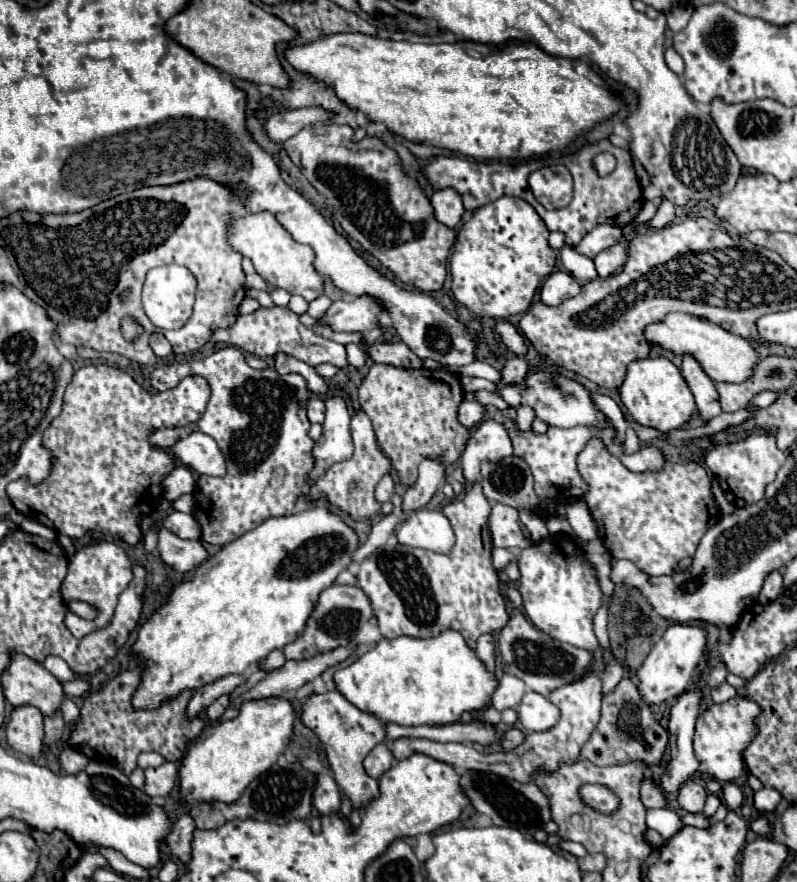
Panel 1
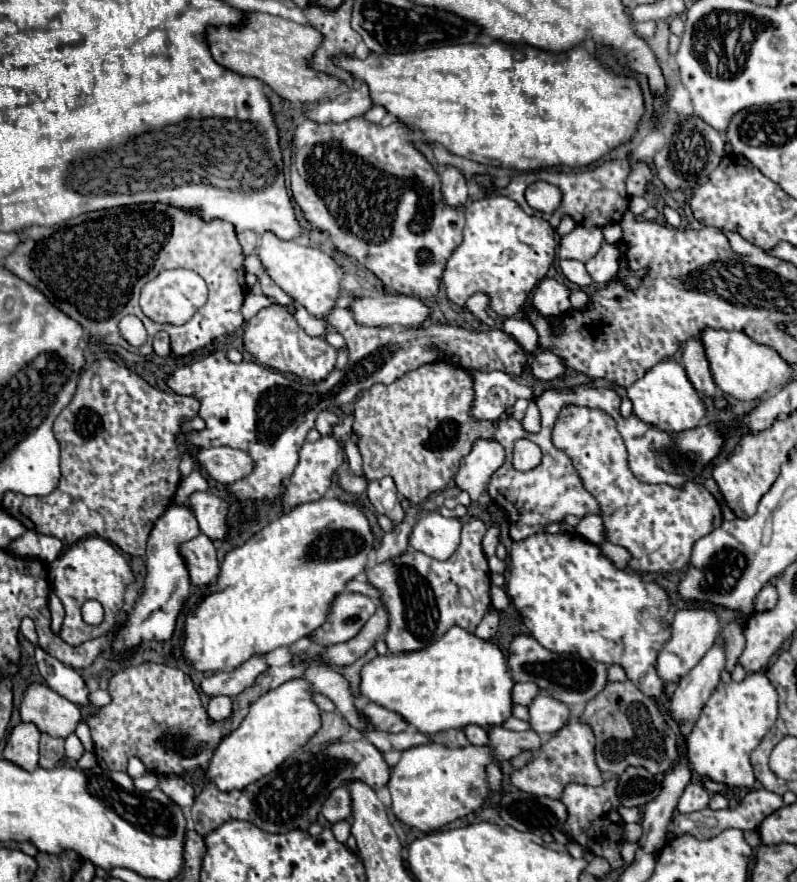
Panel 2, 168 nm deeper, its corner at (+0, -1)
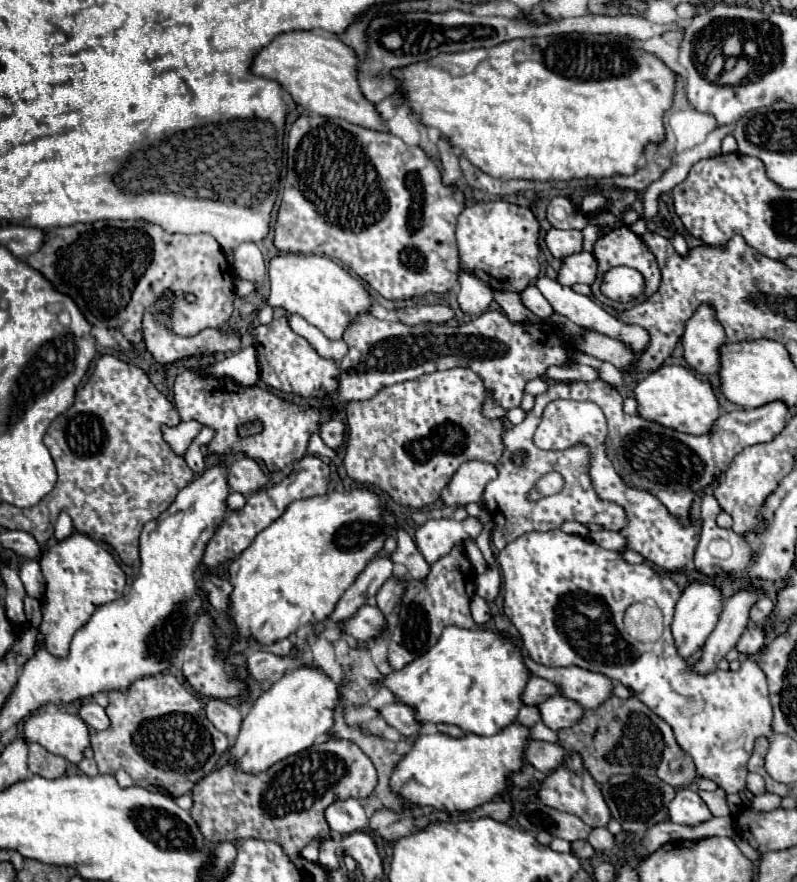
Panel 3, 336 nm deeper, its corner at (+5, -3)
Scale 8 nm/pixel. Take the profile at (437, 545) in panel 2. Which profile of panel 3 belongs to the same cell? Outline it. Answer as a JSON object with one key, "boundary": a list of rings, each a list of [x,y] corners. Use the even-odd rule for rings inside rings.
{"boundary":[[[467,517],[463,521],[431,519],[417,529],[415,543],[425,561],[435,563],[439,557],[447,555],[457,541],[477,537],[481,531],[483,523],[477,517]]]}

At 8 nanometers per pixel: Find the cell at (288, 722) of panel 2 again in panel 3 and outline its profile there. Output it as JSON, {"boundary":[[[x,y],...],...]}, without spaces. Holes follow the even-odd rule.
{"boundary":[[[297,667],[293,673],[285,673],[269,691],[265,691],[251,707],[247,717],[243,719],[241,731],[235,739],[235,745],[229,747],[229,759],[235,761],[235,769],[247,775],[257,775],[267,771],[281,759],[295,755],[313,745],[319,735],[325,735],[333,725],[333,709],[339,703],[339,685],[333,683],[323,671],[313,667]]]}

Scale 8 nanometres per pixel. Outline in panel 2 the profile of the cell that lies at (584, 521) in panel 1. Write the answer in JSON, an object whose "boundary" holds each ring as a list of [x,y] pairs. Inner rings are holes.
{"boundary":[[[588,515],[582,517],[580,525],[576,527],[576,533],[580,537],[584,537],[586,541],[594,543],[594,545],[602,545],[606,541],[606,533],[604,533],[604,523],[598,515]]]}

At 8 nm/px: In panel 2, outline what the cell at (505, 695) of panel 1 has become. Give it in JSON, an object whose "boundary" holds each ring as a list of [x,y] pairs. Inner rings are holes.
{"boundary":[[[516,683],[512,689],[512,699],[518,705],[530,705],[536,695],[540,695],[540,687],[536,683]]]}

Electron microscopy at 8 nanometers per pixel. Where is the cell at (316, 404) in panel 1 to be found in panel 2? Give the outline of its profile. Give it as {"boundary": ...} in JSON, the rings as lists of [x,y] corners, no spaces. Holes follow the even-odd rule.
{"boundary":[[[322,411],[316,419],[316,429],[320,431],[320,435],[332,435],[334,425],[338,423],[338,415],[332,411]]]}

